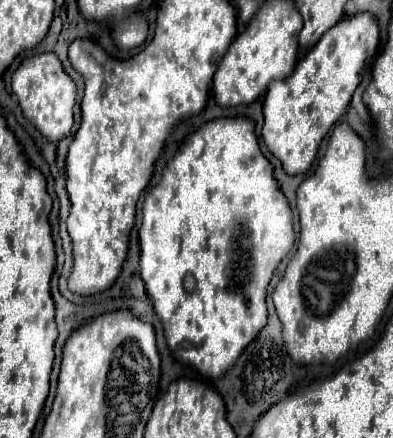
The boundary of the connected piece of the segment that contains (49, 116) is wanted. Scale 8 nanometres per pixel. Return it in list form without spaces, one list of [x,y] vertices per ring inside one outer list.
[[[54,53],[26,57],[12,75],[12,91],[22,107],[24,117],[30,119],[46,139],[58,141],[70,133],[74,125],[72,109],[76,101],[76,83],[64,73],[64,67]]]

